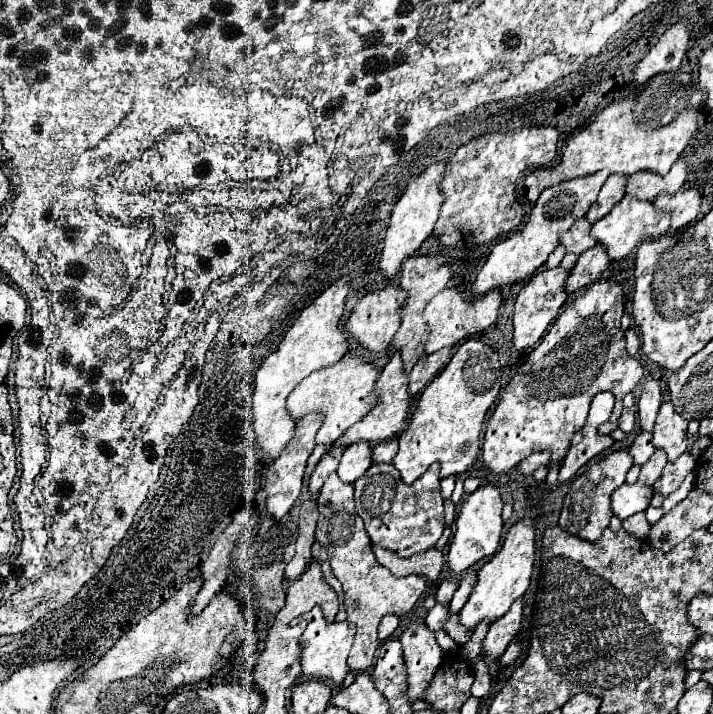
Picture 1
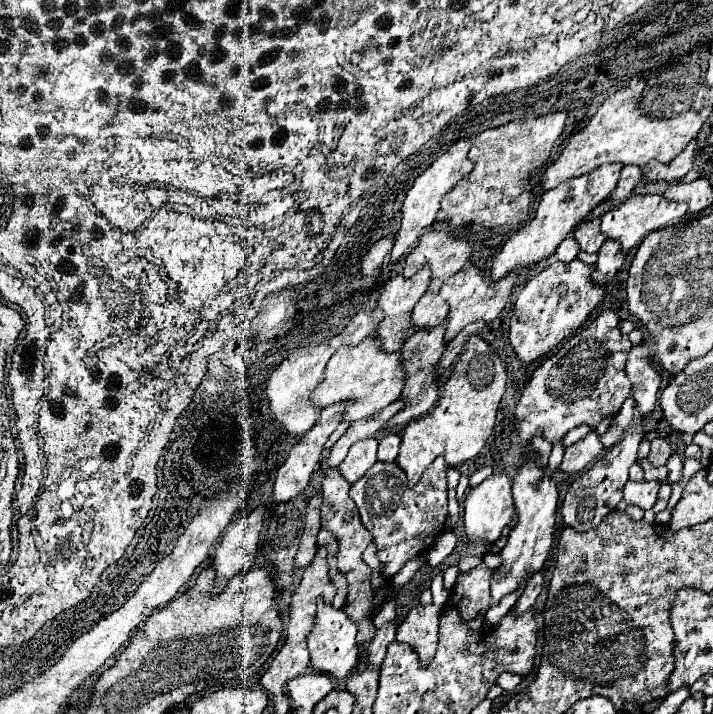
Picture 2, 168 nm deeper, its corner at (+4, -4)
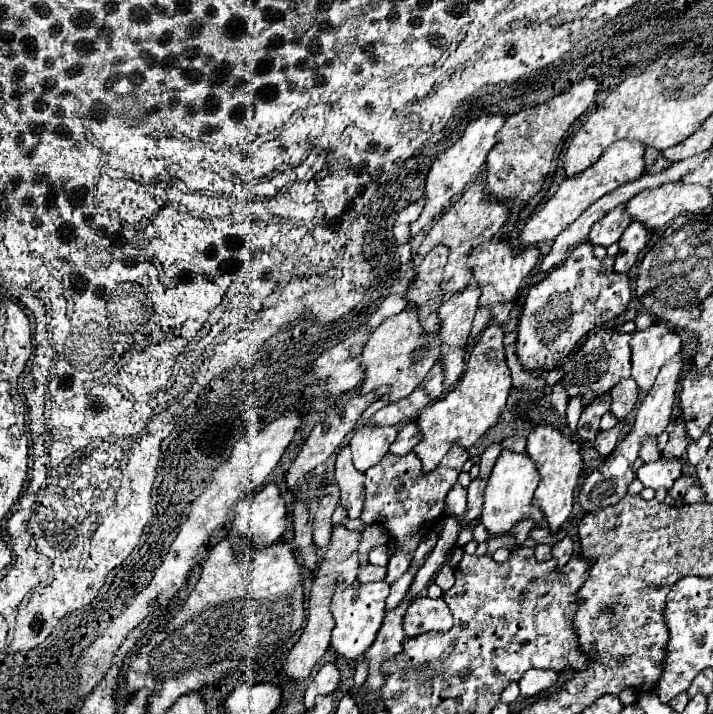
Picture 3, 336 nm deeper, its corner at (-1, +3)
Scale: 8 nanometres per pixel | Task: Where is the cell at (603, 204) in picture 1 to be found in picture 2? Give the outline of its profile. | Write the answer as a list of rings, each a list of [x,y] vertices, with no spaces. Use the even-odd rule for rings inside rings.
[[[625,166],[623,172],[621,172],[621,180],[619,180],[615,192],[609,196],[609,200],[611,200],[611,202],[625,200],[625,198],[631,194],[631,190],[641,182],[641,174],[643,174],[643,172],[641,172],[639,166]]]

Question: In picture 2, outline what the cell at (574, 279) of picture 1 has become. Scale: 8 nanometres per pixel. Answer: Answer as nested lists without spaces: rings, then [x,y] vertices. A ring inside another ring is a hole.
[[[607,240],[597,254],[599,254],[599,260],[597,260],[597,264],[595,264],[593,282],[605,284],[605,282],[609,282],[609,280],[617,274],[617,270],[623,266],[627,254],[625,254],[625,250],[621,248],[621,244],[619,244],[617,240]]]

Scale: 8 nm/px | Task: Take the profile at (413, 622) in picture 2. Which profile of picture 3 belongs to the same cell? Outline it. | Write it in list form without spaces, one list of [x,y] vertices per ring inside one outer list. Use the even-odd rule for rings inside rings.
[[[416,597],[406,615],[404,615],[404,633],[408,637],[416,637],[428,631],[448,633],[452,627],[452,615],[444,599],[430,599],[430,597]]]

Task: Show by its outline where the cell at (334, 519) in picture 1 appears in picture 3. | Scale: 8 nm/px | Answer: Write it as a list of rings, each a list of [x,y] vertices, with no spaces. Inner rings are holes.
[[[348,445],[340,449],[336,459],[336,485],[340,487],[340,505],[348,511],[348,517],[360,517],[364,503],[364,473],[354,469]]]

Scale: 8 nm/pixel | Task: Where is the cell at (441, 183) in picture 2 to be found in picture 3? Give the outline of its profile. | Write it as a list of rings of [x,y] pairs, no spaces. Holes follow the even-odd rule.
[[[498,113],[498,115],[482,115],[480,119],[472,121],[472,123],[466,127],[462,139],[458,139],[448,151],[444,151],[444,153],[432,163],[432,167],[430,167],[430,171],[428,171],[428,175],[426,175],[426,187],[424,187],[426,205],[424,205],[424,209],[422,209],[422,213],[420,213],[420,217],[418,217],[418,221],[414,221],[414,223],[410,225],[410,235],[412,235],[412,237],[418,235],[426,225],[430,225],[430,223],[434,221],[434,217],[438,217],[438,215],[442,213],[444,205],[446,205],[452,197],[456,197],[456,195],[472,181],[474,173],[480,173],[480,169],[482,169],[482,165],[484,165],[484,161],[486,161],[488,151],[490,151],[490,149],[494,147],[494,143],[496,143],[496,137],[494,137],[494,135],[496,135],[496,131],[502,127],[504,119],[506,119],[506,115]]]

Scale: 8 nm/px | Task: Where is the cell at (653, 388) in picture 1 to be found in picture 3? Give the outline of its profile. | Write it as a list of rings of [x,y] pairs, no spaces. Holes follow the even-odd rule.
[[[656,323],[646,331],[634,331],[632,347],[632,379],[646,393],[662,365],[680,353],[682,339],[666,325]]]

